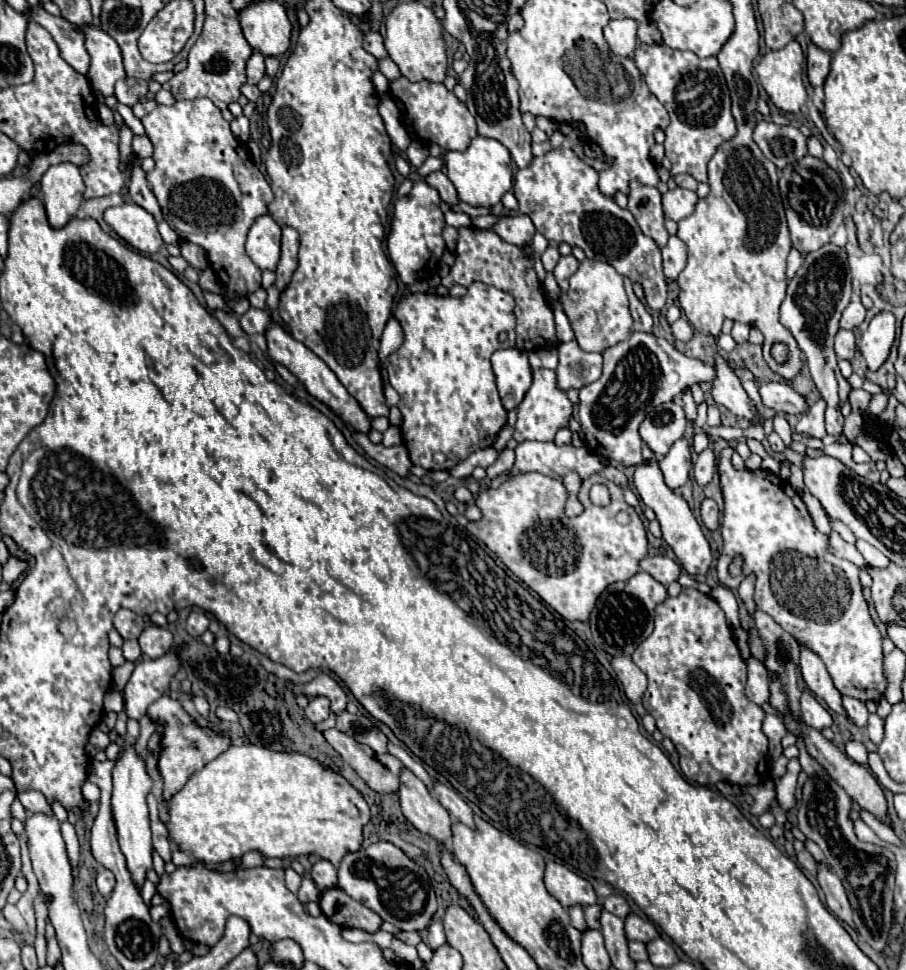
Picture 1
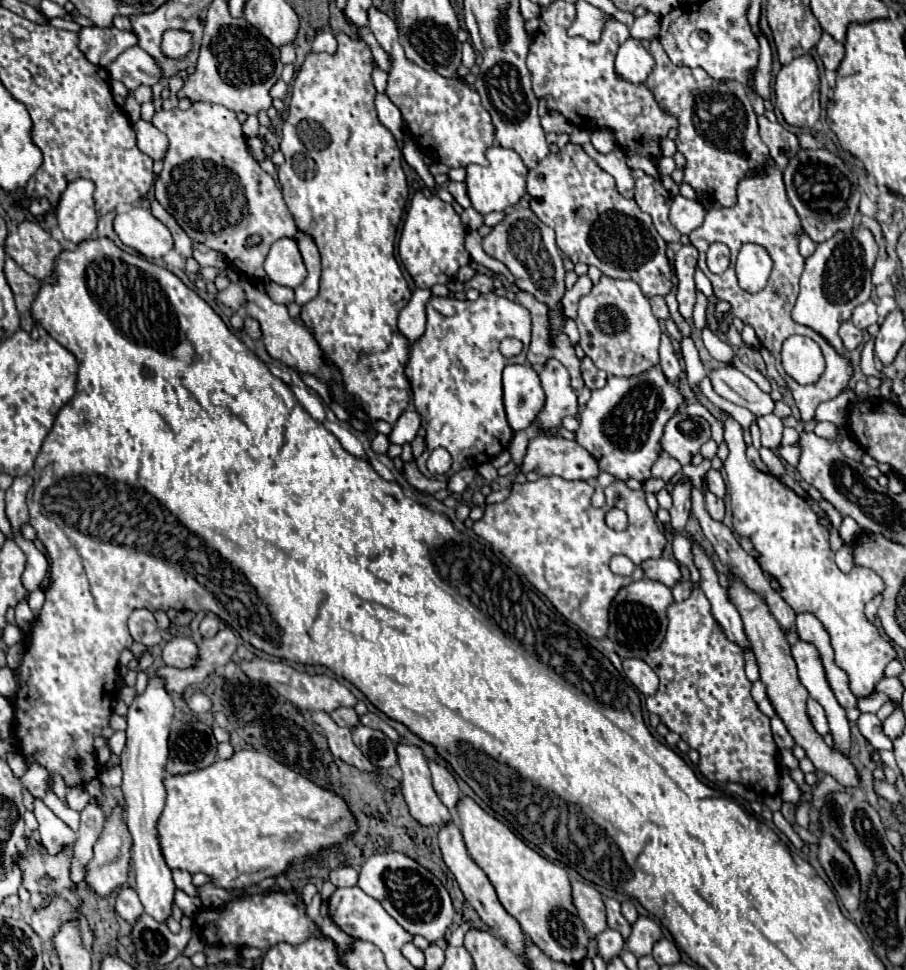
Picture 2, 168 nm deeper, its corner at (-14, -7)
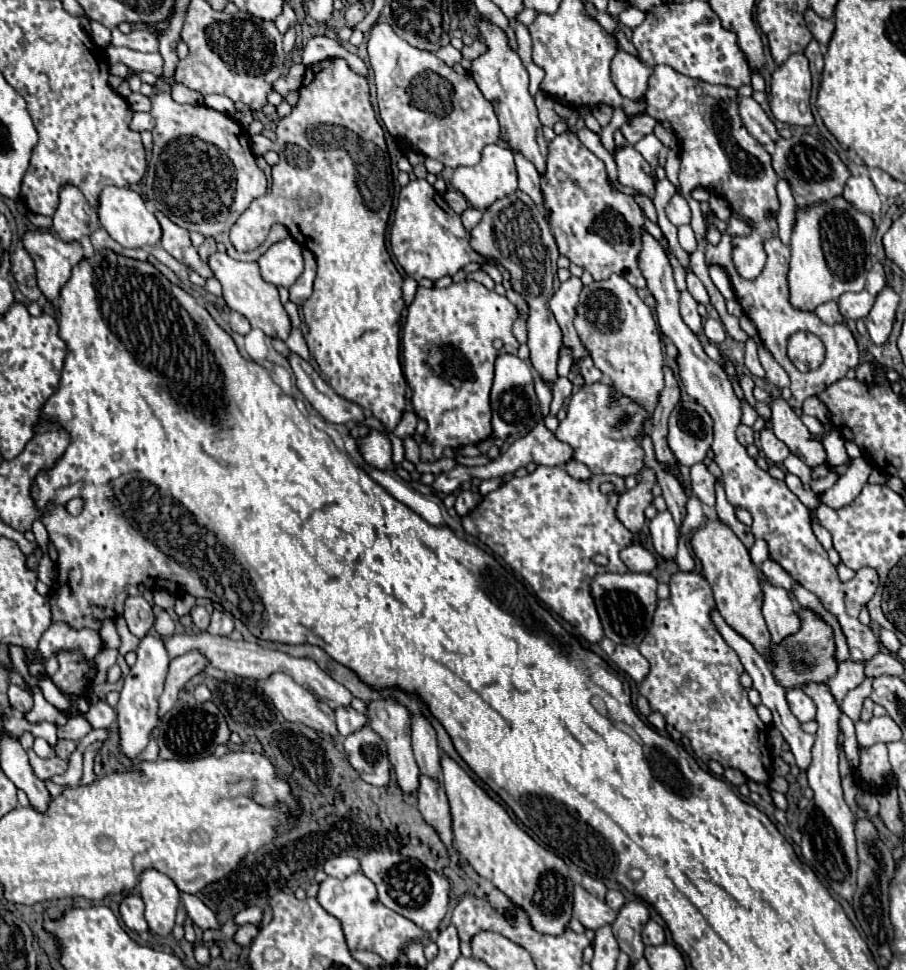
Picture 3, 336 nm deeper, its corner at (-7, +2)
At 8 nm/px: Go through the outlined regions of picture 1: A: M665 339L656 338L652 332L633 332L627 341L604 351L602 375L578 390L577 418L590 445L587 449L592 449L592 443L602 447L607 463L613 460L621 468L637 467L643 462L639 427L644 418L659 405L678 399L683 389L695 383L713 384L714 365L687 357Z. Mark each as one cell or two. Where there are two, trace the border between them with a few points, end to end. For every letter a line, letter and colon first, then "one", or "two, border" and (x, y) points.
A: one

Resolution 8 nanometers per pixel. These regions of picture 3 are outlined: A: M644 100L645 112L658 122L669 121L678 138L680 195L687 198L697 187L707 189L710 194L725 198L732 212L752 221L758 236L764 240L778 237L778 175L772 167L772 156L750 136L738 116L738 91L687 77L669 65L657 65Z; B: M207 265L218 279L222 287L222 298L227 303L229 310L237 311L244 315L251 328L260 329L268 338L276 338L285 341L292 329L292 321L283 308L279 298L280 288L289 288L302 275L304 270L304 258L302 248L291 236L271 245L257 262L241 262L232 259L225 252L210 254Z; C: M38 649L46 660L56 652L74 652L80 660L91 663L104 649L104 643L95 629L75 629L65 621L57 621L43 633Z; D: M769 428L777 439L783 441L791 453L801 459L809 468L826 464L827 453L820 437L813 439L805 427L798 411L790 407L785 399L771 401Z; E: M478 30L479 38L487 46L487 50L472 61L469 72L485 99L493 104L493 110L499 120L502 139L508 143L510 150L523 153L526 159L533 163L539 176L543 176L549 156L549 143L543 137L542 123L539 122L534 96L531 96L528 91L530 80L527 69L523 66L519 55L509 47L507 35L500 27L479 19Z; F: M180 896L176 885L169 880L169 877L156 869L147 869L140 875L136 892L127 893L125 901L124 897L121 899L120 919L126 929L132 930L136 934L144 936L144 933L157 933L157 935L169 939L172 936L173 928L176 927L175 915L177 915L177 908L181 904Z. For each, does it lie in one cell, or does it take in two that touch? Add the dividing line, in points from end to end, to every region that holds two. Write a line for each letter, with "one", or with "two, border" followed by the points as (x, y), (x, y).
A: one
B: two, border (257, 262), (260, 275), (278, 289)
C: one
D: one
E: one
F: two, border (136, 891), (144, 905), (143, 916), (149, 932)

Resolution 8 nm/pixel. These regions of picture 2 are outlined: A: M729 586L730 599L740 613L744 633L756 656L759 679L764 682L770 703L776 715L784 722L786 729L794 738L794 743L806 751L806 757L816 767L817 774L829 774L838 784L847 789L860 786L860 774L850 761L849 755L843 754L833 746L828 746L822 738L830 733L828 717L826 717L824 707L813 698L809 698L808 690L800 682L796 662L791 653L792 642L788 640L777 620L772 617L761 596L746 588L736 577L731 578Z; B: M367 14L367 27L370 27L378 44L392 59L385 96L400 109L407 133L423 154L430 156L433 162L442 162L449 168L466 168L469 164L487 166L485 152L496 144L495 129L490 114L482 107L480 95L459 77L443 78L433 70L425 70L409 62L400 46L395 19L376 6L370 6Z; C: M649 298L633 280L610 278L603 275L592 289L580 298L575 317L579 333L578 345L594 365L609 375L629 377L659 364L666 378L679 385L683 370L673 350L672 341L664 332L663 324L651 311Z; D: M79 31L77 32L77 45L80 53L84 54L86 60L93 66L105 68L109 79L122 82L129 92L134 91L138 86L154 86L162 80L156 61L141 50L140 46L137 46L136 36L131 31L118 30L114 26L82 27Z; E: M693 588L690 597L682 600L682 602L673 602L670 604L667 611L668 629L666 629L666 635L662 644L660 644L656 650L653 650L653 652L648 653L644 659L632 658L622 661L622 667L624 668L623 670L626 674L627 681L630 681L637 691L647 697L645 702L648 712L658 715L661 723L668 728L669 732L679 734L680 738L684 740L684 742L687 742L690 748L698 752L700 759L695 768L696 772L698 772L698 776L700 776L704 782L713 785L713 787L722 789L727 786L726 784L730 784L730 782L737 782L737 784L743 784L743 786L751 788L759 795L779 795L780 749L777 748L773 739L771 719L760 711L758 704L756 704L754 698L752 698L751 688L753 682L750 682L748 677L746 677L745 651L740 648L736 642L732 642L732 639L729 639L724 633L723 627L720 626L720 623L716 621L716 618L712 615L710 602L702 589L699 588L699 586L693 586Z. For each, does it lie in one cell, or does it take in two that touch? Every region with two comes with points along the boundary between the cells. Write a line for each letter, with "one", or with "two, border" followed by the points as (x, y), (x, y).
A: two, border (809, 698), (806, 701), (807, 716), (811, 725), (822, 736)
B: one
C: two, border (663, 331), (659, 337), (659, 363)
D: two, border (136, 45), (131, 45), (124, 49), (104, 67)
E: two, border (642, 659), (658, 679), (657, 690), (647, 697)

